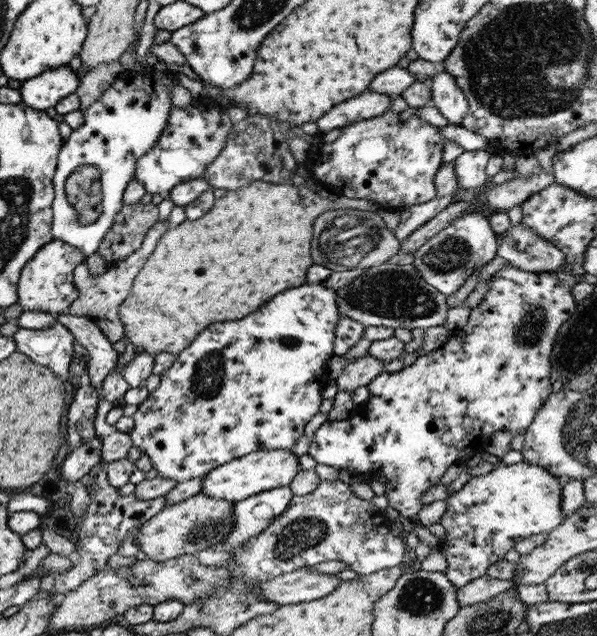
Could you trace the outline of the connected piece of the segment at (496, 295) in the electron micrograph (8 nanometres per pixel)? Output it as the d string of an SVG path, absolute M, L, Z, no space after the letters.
M511 264L505 265L489 282L489 290L485 294L485 298L477 308L471 310L469 322L463 328L457 328L451 332L448 342L441 348L438 348L429 355L419 356L415 362L404 367L400 371L393 374L383 372L367 384L369 389L369 398L362 406L357 406L355 411L343 422L328 421L324 423L318 430L313 433L313 441L311 440L307 454L314 458L319 464L327 464L336 469L355 469L359 473L375 472L382 474L388 479L385 495L388 498L388 506L399 510L401 517L405 520L409 518L419 517L421 509L425 504L422 500L423 493L430 487L440 482L441 477L451 465L464 464L469 461L477 452L487 450L492 441L493 434L499 430L509 430L512 434L517 434L519 430L527 430L539 413L549 394L552 393L551 388L551 370L552 370L552 349L555 345L559 329L577 309L577 302L573 297L573 287L578 284L575 276L571 274L561 273L557 270L551 272L527 272L525 269L519 269Z

